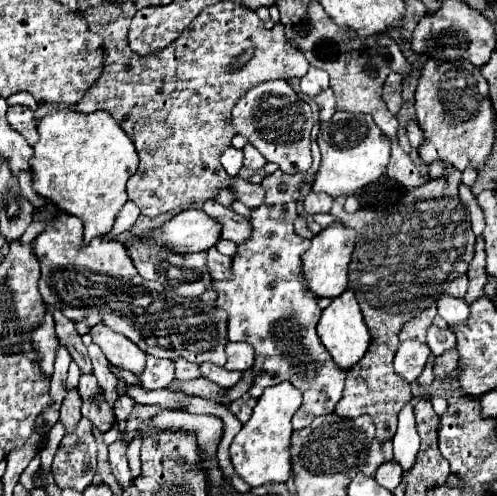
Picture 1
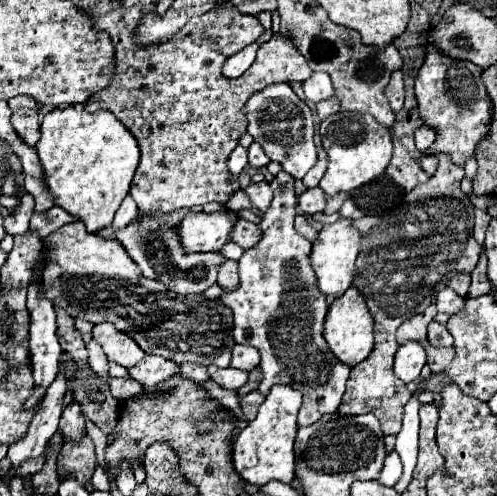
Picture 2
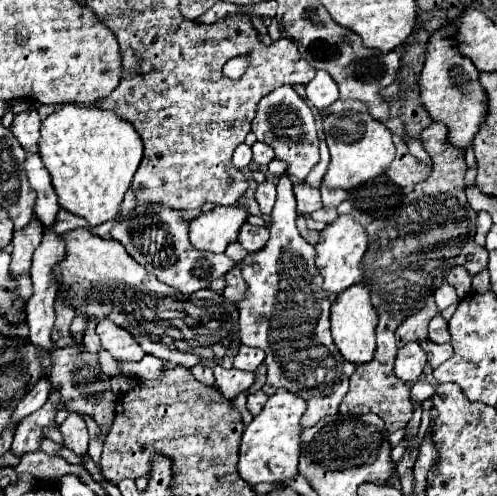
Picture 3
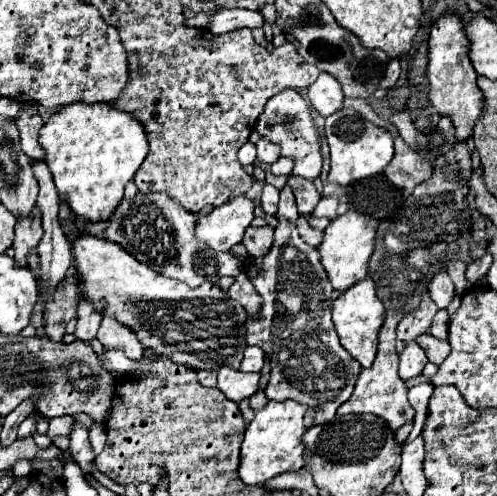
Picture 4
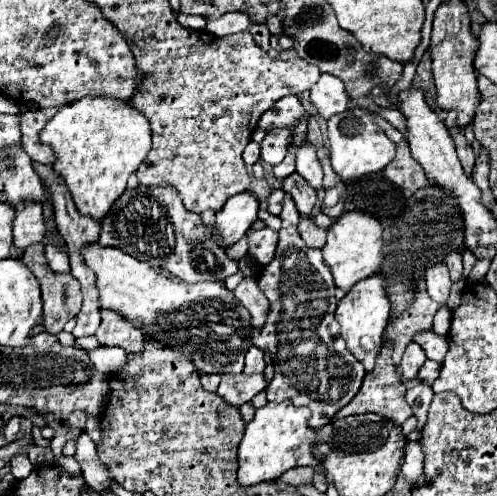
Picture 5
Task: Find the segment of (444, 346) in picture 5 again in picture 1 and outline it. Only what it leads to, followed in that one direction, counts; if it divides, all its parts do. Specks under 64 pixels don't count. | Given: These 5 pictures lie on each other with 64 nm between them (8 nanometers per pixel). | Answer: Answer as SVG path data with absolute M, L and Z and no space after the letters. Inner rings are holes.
M448 350L442 356L432 358L432 362L434 362L434 374L436 377L447 376L458 370L460 356L458 356L458 350Z

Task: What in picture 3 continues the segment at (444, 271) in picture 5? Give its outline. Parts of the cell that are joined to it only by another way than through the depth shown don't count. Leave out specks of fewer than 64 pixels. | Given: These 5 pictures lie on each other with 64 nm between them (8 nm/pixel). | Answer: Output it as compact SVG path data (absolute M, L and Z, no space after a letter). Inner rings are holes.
M444 282L442 286L438 286L438 288L436 288L436 292L434 292L434 300L436 300L438 310L444 310L444 308L454 306L454 304L458 304L458 302L460 302L460 298L458 298L456 290L454 290L450 284L446 284L446 282Z

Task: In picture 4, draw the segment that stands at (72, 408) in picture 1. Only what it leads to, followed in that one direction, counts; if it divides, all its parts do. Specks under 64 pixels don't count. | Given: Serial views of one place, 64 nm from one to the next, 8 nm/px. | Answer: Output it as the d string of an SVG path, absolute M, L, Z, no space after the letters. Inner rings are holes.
M72 422L72 430L68 434L70 438L70 452L78 466L84 470L84 474L90 474L90 464L94 462L94 454L90 450L88 442L88 428L82 426L80 422Z

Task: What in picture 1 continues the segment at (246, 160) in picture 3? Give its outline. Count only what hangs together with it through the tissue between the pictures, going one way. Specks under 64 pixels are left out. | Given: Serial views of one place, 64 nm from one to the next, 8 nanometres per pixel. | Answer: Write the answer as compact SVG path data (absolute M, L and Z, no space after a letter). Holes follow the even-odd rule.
M226 148L222 154L220 154L220 162L222 162L222 168L230 174L230 176L236 176L238 170L242 168L242 150L236 150L236 148Z

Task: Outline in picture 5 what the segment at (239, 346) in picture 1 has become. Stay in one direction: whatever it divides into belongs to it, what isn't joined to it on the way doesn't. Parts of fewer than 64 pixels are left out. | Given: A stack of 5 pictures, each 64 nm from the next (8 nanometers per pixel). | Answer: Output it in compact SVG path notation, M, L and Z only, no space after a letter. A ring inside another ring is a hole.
M250 346L248 352L246 352L246 366L244 366L244 372L246 374L254 374L254 372L264 372L264 352L256 346Z

